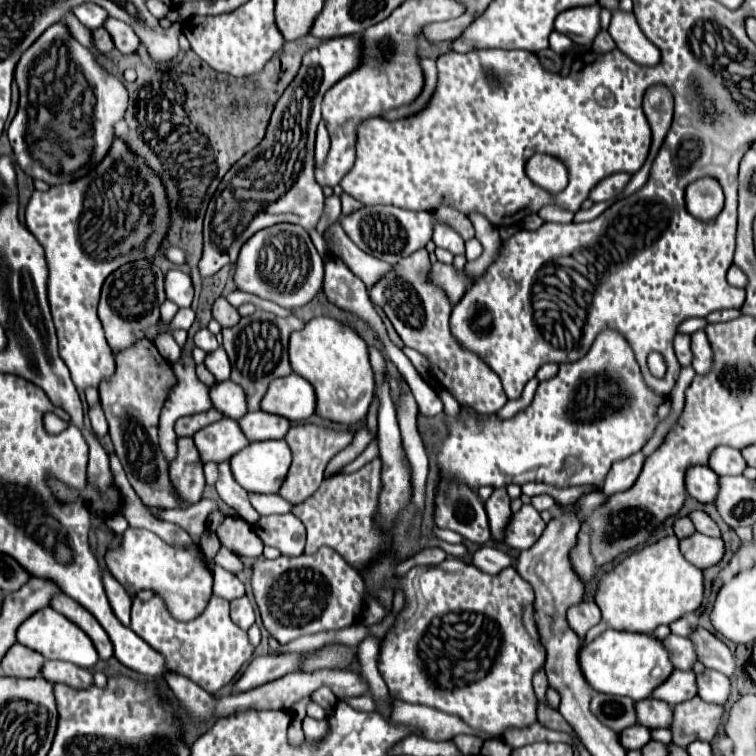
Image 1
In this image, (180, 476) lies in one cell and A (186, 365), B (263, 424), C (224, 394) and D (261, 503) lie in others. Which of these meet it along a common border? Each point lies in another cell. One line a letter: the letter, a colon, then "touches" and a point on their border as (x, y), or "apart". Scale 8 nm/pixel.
A: touches (176, 450)
B: apart
C: apart
D: apart

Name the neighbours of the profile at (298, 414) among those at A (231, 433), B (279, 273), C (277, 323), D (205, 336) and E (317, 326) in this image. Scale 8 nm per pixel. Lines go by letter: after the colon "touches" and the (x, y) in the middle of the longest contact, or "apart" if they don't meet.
A: apart
B: apart
C: touches (269, 384)
D: apart
E: touches (312, 386)

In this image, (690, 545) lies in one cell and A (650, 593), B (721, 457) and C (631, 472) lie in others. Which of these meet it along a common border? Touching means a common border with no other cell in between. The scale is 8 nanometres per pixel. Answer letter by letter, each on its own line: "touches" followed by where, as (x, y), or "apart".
A: touches (686, 558)
B: apart
C: apart

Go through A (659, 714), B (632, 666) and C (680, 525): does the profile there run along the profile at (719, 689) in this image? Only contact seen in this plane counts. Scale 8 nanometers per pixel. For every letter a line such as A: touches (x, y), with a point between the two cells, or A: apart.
A: apart
B: apart
C: apart

